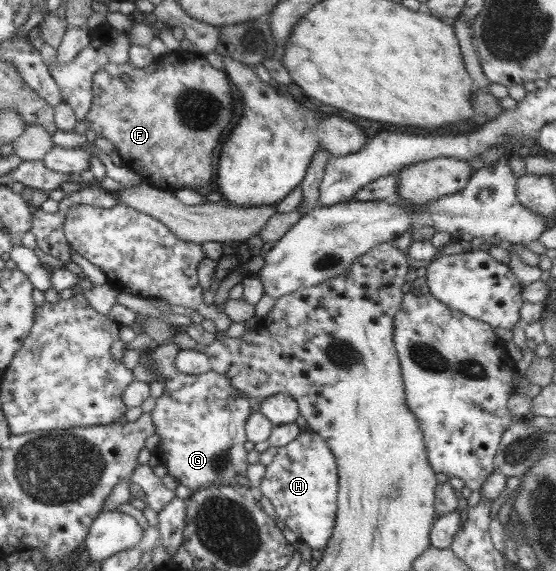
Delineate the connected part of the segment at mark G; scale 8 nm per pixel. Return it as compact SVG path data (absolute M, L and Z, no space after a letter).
M173 341L149 349L138 349L141 359L156 372L158 380L164 382L163 394L156 398L155 408L150 412L156 433L160 437L158 448L154 451L166 467L168 475L172 475L180 485L186 485L194 491L207 486L234 484L236 477L246 476L248 469L247 452L244 443L247 441L245 423L252 413L250 399L239 389L232 387L228 377L210 370L200 375L180 373L174 365L174 358L179 347Z

